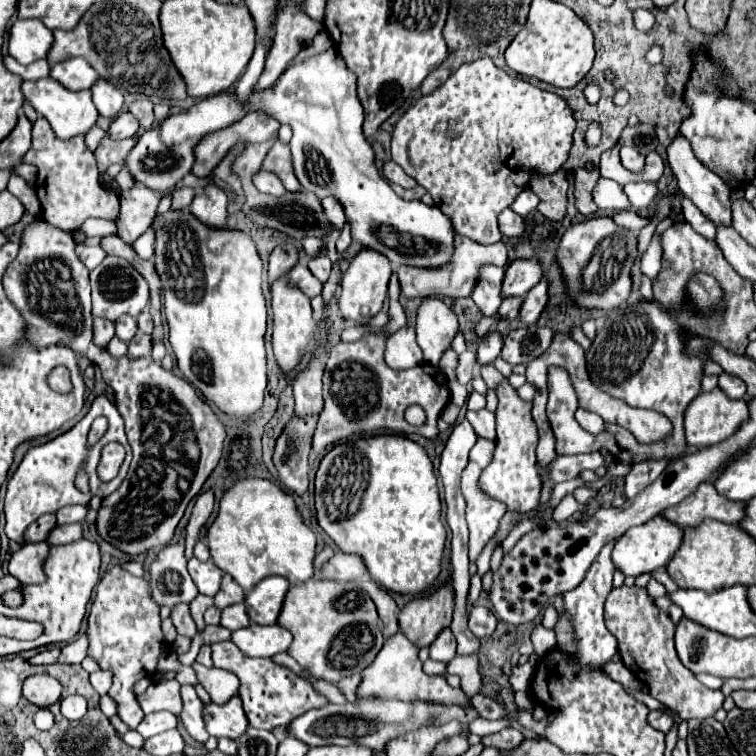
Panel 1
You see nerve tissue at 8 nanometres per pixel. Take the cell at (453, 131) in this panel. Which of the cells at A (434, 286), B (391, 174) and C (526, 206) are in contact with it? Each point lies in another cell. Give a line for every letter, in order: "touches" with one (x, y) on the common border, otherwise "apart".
A: touches (476, 241)
B: touches (404, 171)
C: touches (517, 195)

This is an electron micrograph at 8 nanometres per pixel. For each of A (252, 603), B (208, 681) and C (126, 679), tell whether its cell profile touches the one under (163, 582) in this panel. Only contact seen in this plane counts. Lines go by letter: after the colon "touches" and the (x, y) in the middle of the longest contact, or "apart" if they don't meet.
A: apart
B: apart
C: touches (149, 593)

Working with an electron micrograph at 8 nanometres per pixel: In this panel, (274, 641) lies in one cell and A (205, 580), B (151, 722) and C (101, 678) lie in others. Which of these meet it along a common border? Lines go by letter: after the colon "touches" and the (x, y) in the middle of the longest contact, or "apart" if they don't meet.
A: apart
B: apart
C: apart

